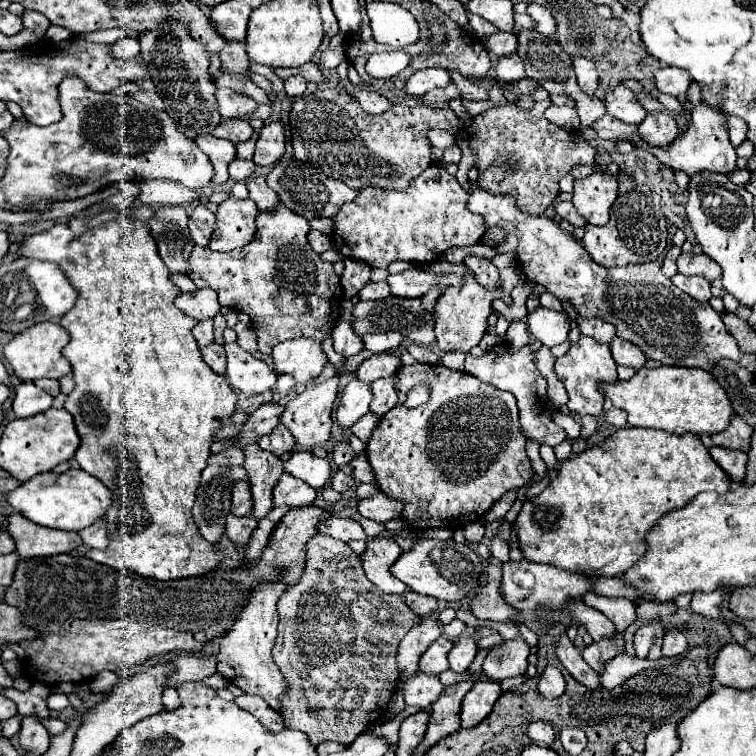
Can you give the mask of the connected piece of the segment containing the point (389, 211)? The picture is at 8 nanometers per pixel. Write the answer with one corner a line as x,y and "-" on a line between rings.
433,163
417,179
413,179
405,191
393,191
393,189
385,191
377,187
365,187
359,191
355,201
345,203
341,211
333,217
335,249
343,257
361,259
363,263
369,263
371,267
387,267
393,261
409,261
409,263
435,261
445,249
455,247
455,245
457,247
475,245
483,237
485,233
483,219
481,215
475,215
467,209
467,199
469,199
469,193
457,183
453,175
445,171
445,167
437,163

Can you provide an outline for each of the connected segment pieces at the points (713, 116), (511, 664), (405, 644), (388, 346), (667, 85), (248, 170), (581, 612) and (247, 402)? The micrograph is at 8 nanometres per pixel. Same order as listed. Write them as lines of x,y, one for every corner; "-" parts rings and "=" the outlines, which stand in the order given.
697,105
691,113
691,127
687,133
679,135
675,139
675,143
671,143
665,149
651,149
645,147
647,151
651,151
665,167
669,167
671,171
683,171
689,177
701,173
701,171
713,171
713,173
731,173
735,169
735,161
737,161
737,153
733,149
733,145
729,143
727,137
727,129
725,129
725,117
719,109
709,107
709,105
=
523,637
503,641
501,645
489,651
489,655
483,661
483,671
489,679
495,681
517,677
527,671
527,657
529,657
529,645
=
425,617
419,625
415,625
401,641
397,651
397,667
401,671
401,679
405,681
409,675
419,671
419,657
425,649
441,635
441,625
433,617
=
387,331
387,333
369,333
363,335
361,341
365,345
365,349
369,349
371,353
385,353
385,351
393,351
399,347
403,335
399,331
=
663,67
655,73
655,85
661,93
679,97
687,91
687,87
691,85
691,77
685,69
677,69
677,67
=
235,157
229,163
229,177
233,181
247,181
253,173
255,173
255,163
253,161
245,161
245,159
=
577,601
577,603
569,605
569,609
571,609
573,617
581,619
581,623
587,627
587,633
593,637
593,641
617,633
613,623
601,611
595,611
595,609
587,607
583,601
=
235,390
237,394
237,403
235,403
235,411
243,411
243,413
253,413
257,407
267,404
272,401
272,392
266,391
259,395
244,395
241,391

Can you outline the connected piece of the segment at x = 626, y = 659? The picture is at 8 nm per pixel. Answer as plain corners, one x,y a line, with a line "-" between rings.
619,653
617,657
613,657
611,661
605,663
603,673
601,673
601,683
605,689
613,689
645,669
661,669
667,665
675,665
680,658
682,656
671,658
662,656
658,660
651,661
651,659
637,659
629,653

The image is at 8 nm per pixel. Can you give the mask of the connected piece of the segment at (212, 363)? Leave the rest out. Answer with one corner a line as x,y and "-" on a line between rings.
211,343
211,345
207,345
207,347
201,347
201,353
203,353
205,363
207,363
217,375
225,375
225,349
223,349
223,345

